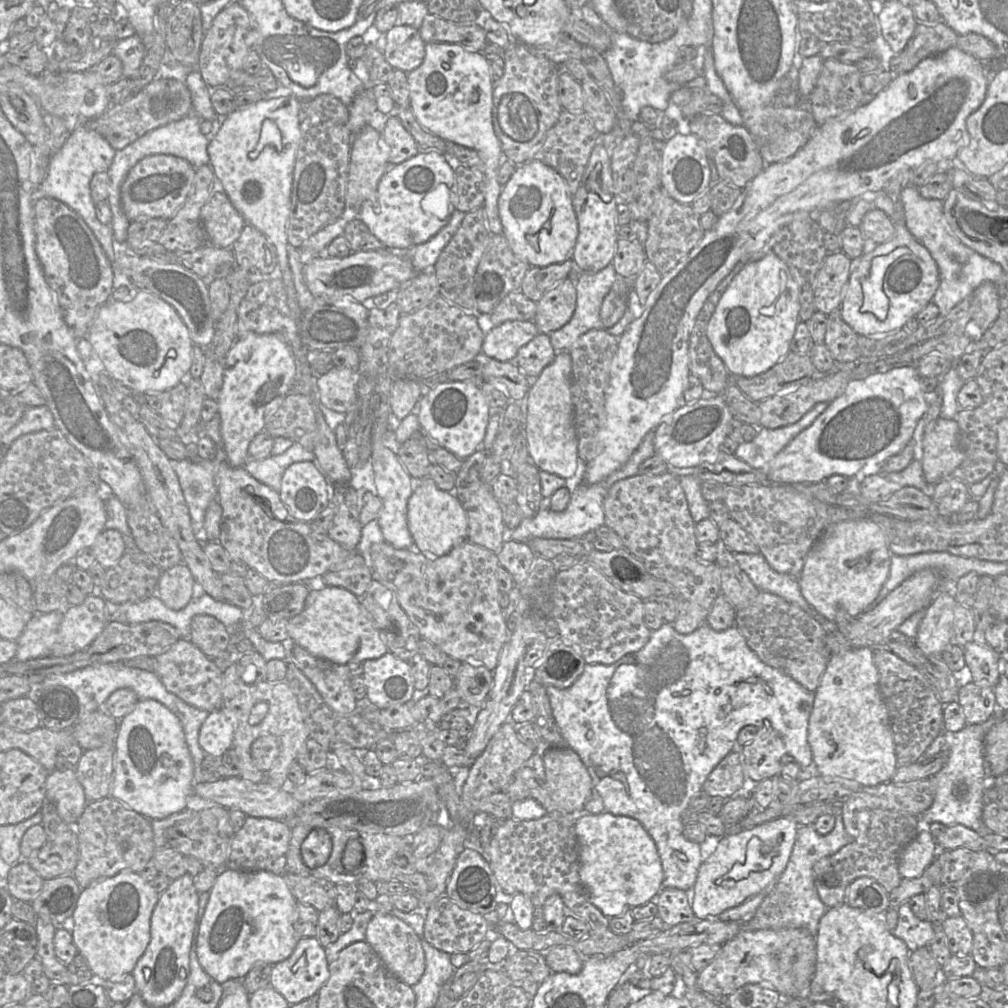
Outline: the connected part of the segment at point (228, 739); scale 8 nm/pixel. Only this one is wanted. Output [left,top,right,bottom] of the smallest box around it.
[199,708,234,757]

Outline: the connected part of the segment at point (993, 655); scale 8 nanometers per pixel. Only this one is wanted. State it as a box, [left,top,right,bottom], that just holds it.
[963,641,1002,689]

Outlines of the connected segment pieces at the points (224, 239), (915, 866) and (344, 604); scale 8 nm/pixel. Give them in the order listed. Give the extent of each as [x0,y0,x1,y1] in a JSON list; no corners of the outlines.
[[201,190,248,248],[898,830,935,878],[287,586,388,664]]

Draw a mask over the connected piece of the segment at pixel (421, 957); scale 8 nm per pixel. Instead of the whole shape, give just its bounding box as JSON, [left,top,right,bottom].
[365,911,425,986]

